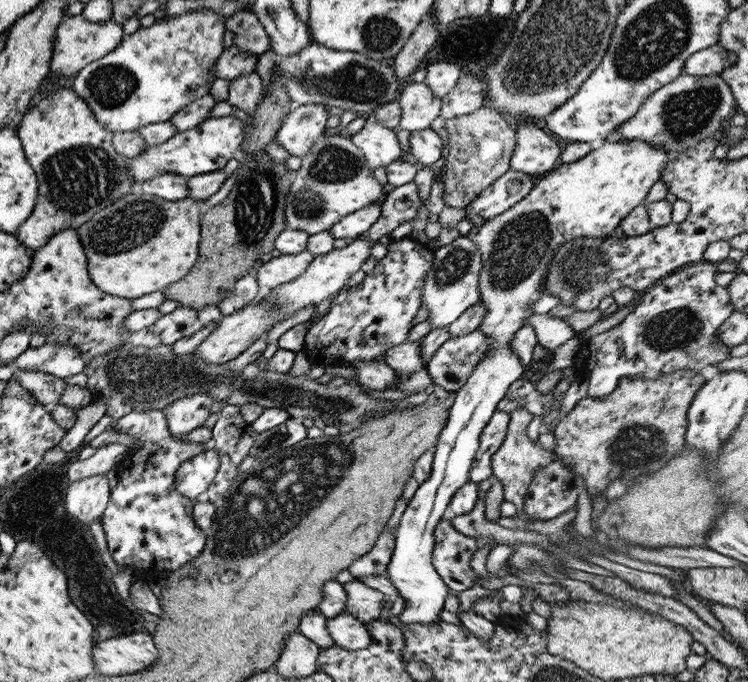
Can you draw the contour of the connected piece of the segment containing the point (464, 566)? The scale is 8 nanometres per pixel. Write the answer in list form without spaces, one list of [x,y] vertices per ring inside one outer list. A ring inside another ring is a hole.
[[[451,514],[443,515],[436,525],[432,564],[449,588],[449,594],[467,591],[478,576],[470,567],[470,560],[478,550],[475,538],[458,532],[451,523]]]

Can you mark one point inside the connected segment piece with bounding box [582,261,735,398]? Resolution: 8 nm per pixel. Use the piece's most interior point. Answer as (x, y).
(674, 327)

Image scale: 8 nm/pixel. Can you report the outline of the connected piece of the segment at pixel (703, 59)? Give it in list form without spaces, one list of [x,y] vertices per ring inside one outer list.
[[[719,44],[694,52],[686,60],[682,73],[687,73],[690,76],[719,75],[724,69],[732,66],[725,61],[728,53],[730,51]]]

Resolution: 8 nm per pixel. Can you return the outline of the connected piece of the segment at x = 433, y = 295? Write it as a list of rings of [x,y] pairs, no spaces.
[[[462,235],[447,246],[434,247],[434,261],[422,289],[423,304],[429,312],[427,320],[432,321],[432,329],[453,323],[465,310],[481,300],[479,276],[483,258],[480,258],[478,246],[474,244],[473,240]]]

